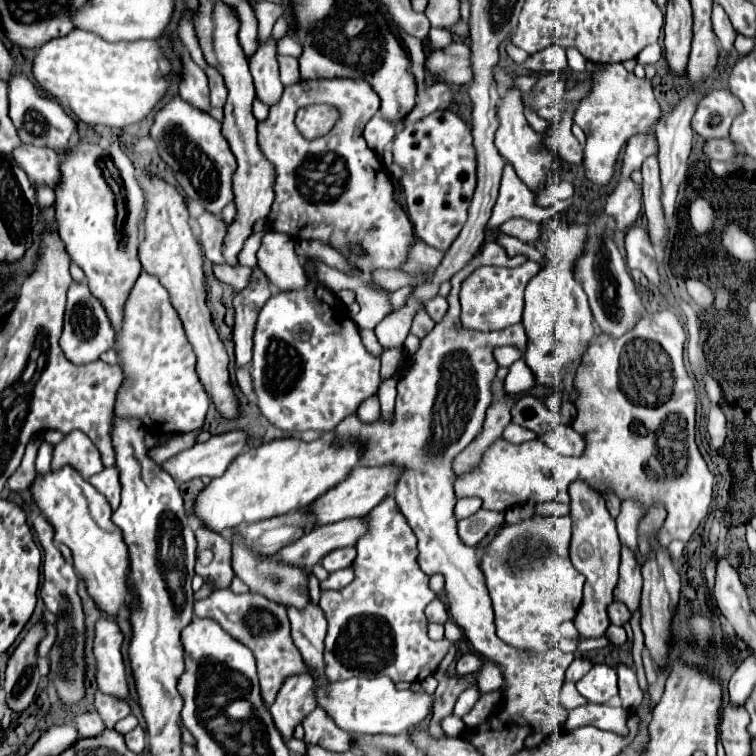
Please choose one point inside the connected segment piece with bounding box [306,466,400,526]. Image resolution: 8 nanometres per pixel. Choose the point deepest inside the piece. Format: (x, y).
(364, 487)

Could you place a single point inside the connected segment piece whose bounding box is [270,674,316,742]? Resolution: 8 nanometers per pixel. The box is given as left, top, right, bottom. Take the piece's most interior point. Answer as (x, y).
(292, 705)

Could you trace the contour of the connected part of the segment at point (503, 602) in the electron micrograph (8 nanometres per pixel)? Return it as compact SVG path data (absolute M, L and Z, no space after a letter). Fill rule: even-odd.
M532 516L516 524L504 524L498 534L488 542L480 554L480 570L484 572L486 588L492 598L498 638L506 644L514 646L520 652L542 654L556 646L560 640L560 632L554 630L566 620L574 620L576 610L582 602L582 586L586 582L584 574L580 574L570 562L570 516Z

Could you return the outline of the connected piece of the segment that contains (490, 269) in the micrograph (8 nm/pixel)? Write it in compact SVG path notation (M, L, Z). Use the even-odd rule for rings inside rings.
M532 260L524 262L518 268L496 268L496 266L482 266L464 282L460 290L460 302L462 302L462 314L460 322L468 330L478 332L494 332L504 330L512 324L522 322L522 310L524 310L524 288L526 284L540 272L540 266Z

